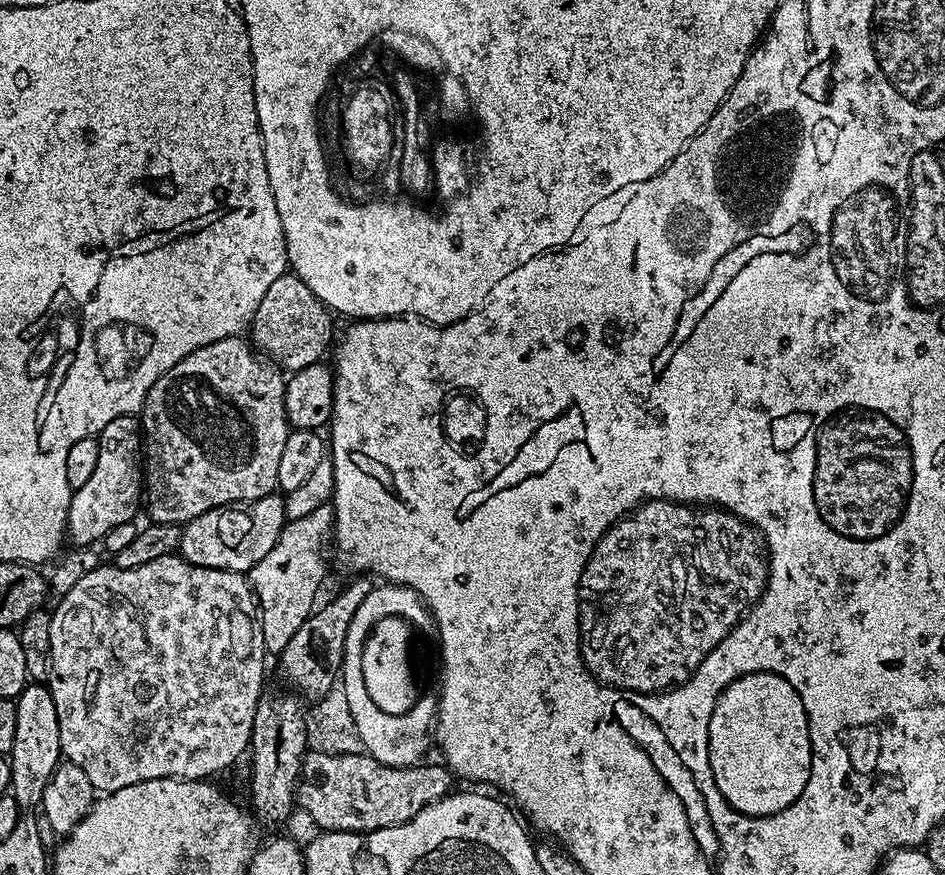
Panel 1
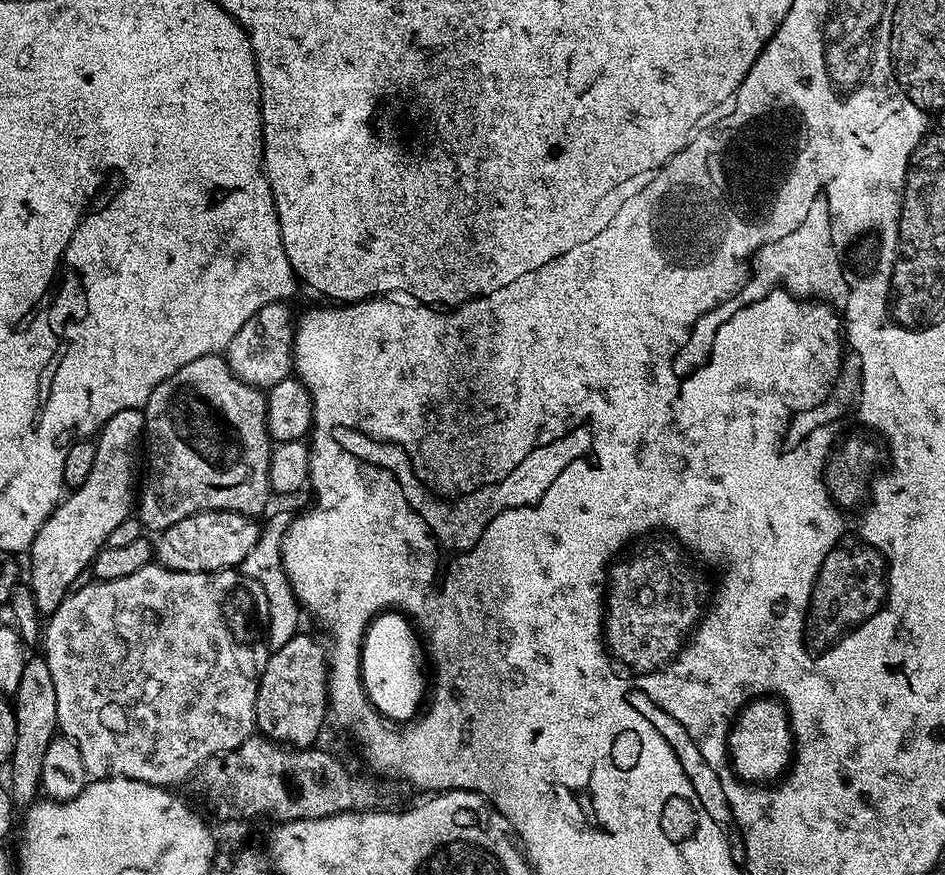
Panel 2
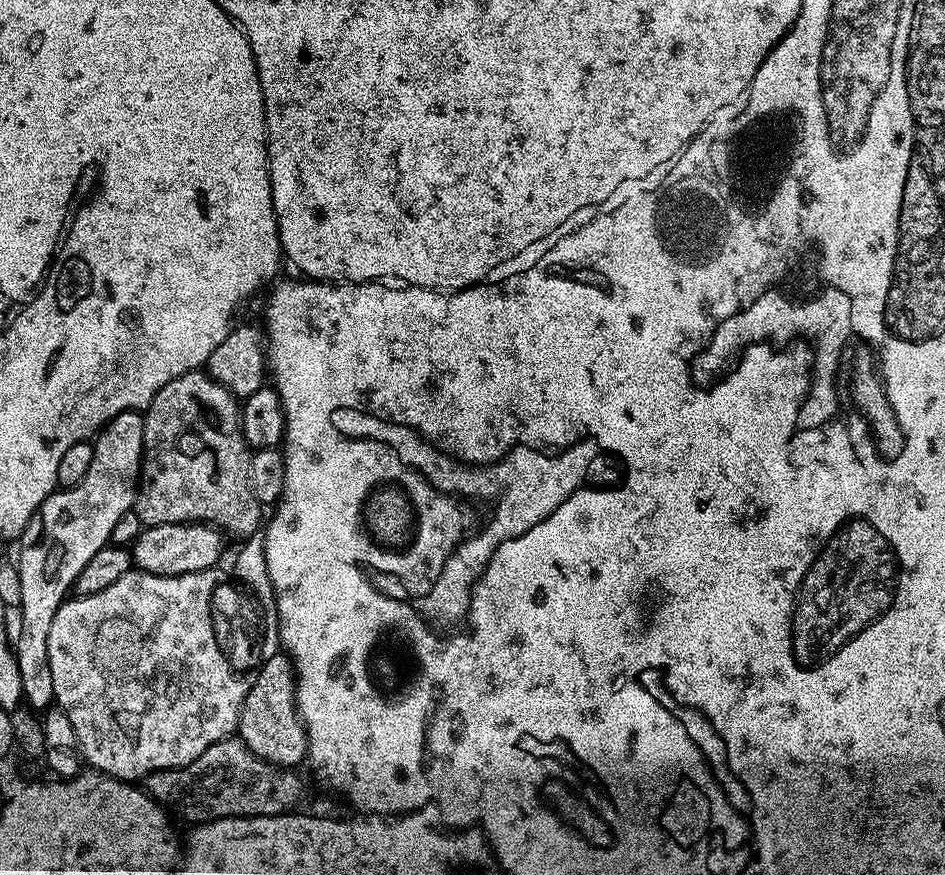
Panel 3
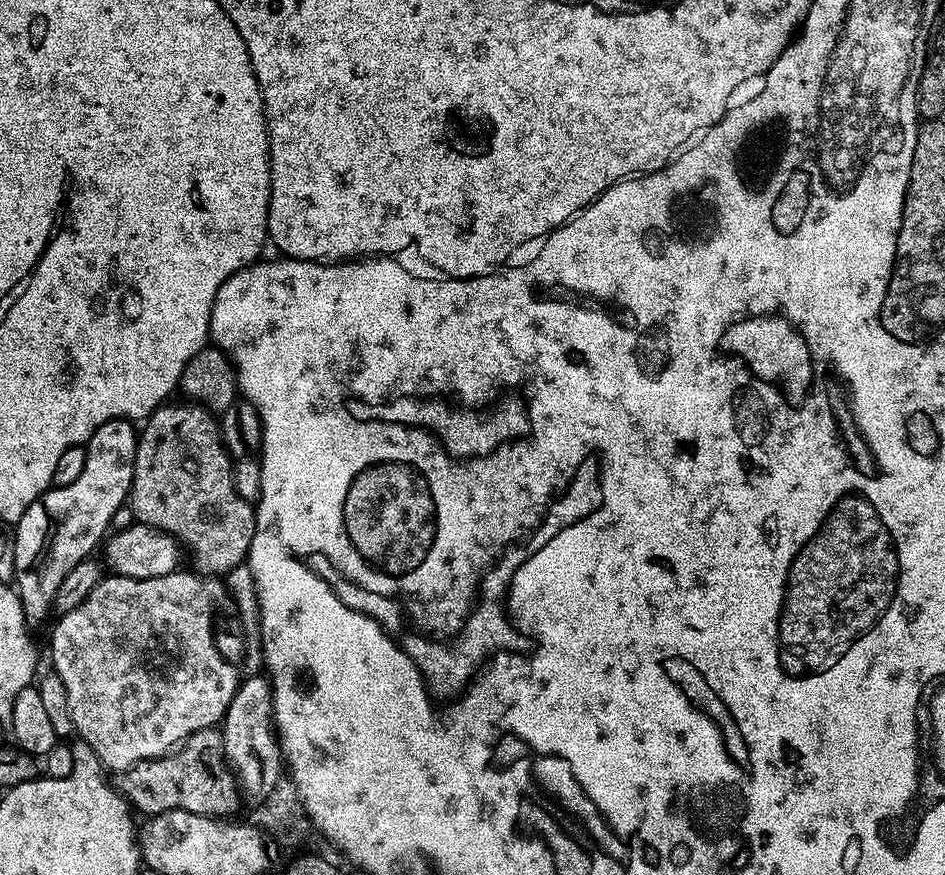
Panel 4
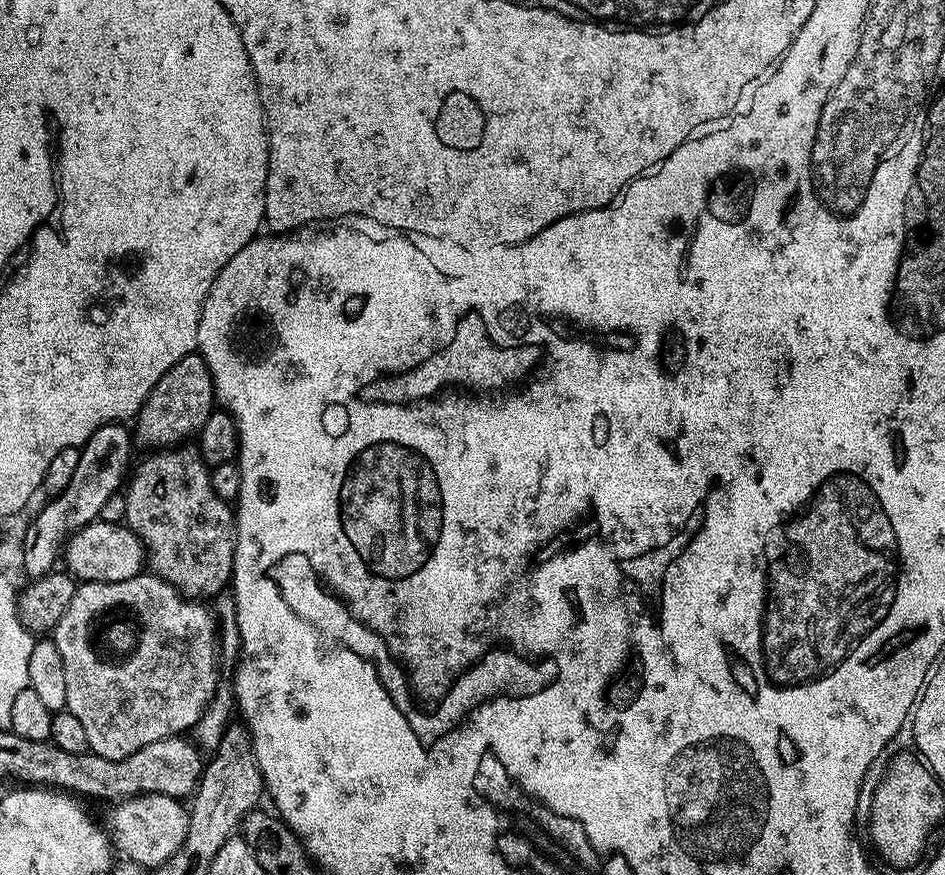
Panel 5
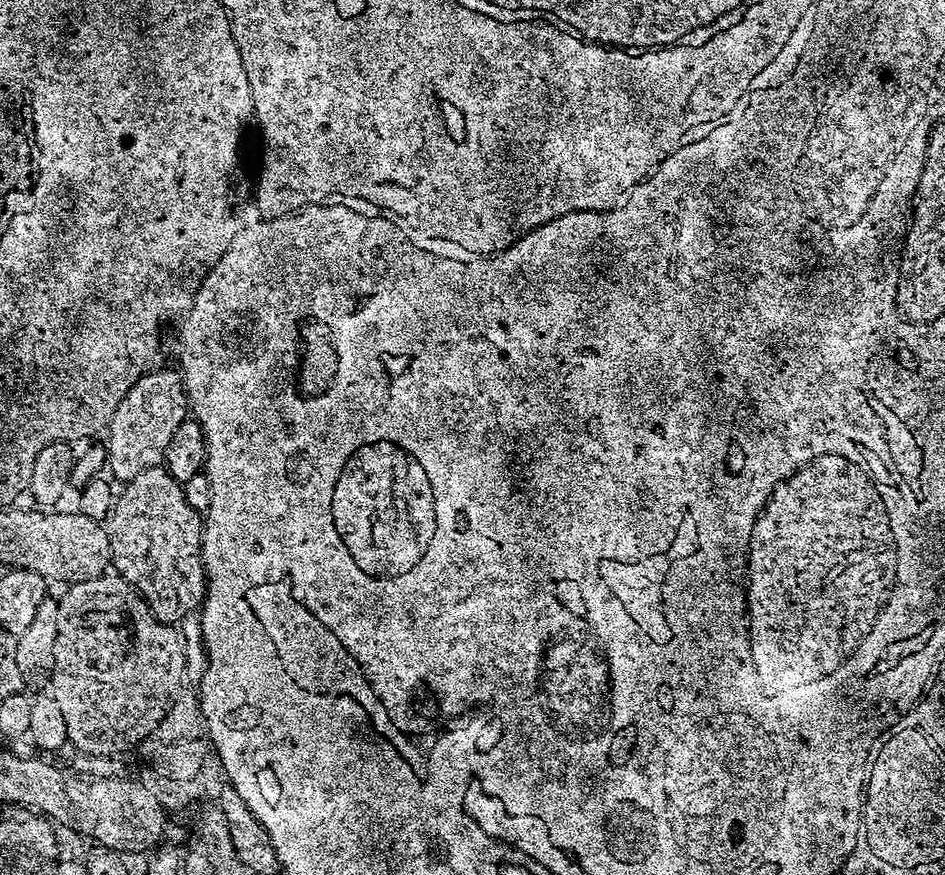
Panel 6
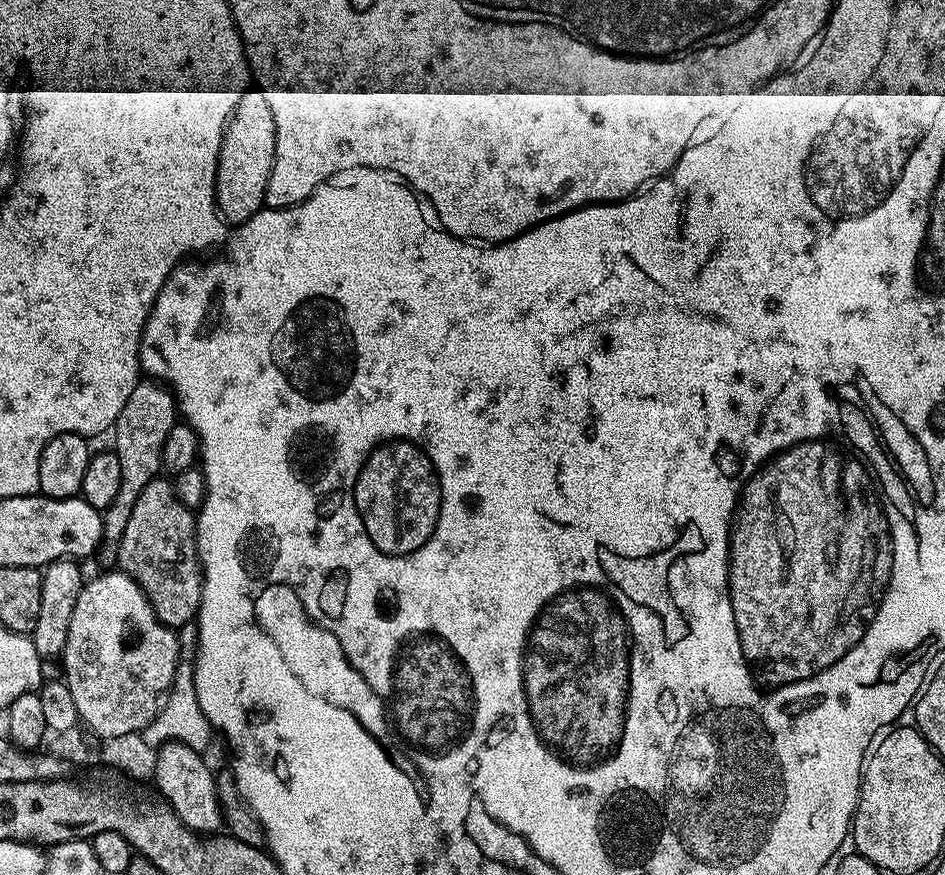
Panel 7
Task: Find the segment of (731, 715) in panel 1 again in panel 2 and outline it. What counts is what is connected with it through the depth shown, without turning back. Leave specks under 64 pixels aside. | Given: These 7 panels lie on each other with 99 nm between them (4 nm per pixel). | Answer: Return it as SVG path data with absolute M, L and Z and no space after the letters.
M769 697L749 701L737 713L729 729L728 751L731 767L739 779L751 784L764 784L779 779L789 769L794 756L787 709Z

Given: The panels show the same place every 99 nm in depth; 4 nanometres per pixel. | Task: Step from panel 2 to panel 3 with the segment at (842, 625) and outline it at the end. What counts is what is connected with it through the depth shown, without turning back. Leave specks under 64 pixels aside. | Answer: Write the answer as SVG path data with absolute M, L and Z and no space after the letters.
M848 512L840 516L836 528L820 540L820 551L796 594L796 609L792 611L792 629L790 630L790 654L792 665L804 672L820 672L838 658L846 658L846 650L860 636L876 629L880 620L888 620L889 614L896 610L900 601L900 587L904 584L904 556L900 556L900 547L881 530L880 524L864 512Z

